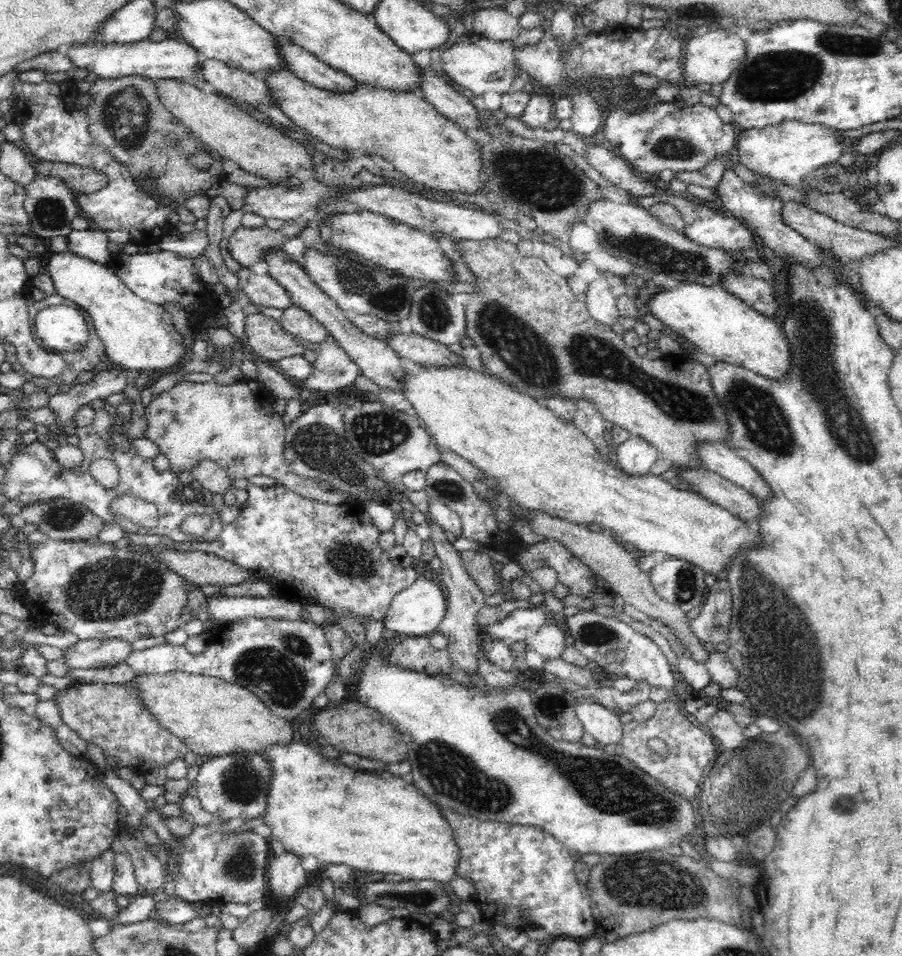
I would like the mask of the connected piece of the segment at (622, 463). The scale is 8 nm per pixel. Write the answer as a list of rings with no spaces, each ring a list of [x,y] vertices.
[[[630,436],[626,442],[612,447],[618,467],[630,475],[640,475],[650,471],[656,460],[662,458],[660,451],[639,436]]]

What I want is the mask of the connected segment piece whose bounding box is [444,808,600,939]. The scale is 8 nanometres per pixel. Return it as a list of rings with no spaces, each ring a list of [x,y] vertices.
[[[444,808],[444,814],[448,814],[448,822],[452,824],[459,845],[463,848],[463,855],[459,858],[459,876],[474,884],[476,893],[472,900],[491,924],[506,925],[524,931],[530,926],[537,926],[554,936],[577,939],[600,934],[600,927],[592,914],[588,887],[578,882],[574,872],[577,858],[552,835],[536,826],[484,821],[462,816],[448,808]]]

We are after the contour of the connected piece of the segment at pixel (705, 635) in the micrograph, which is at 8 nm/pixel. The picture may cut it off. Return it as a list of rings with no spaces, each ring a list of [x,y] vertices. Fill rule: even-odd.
[[[717,579],[715,584],[707,588],[705,601],[701,606],[697,618],[689,622],[689,629],[709,647],[714,647],[728,638],[729,626],[732,616],[733,598],[727,579]]]

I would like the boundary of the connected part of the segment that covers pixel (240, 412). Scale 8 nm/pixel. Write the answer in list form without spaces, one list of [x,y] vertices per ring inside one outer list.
[[[252,379],[246,383],[238,381],[230,386],[224,384],[198,383],[182,381],[162,392],[152,396],[148,406],[144,406],[146,418],[146,431],[144,438],[148,438],[158,446],[158,454],[164,454],[170,461],[169,470],[175,474],[191,472],[193,467],[202,460],[216,462],[227,476],[234,482],[250,476],[264,476],[278,481],[277,487],[287,487],[296,494],[307,496],[310,499],[319,499],[326,503],[346,503],[347,494],[315,482],[314,479],[296,475],[284,461],[284,436],[286,425],[282,423],[281,416],[274,410],[275,396],[270,393],[262,382]]]

